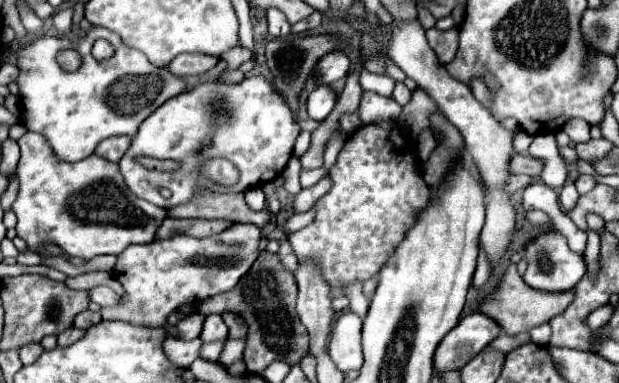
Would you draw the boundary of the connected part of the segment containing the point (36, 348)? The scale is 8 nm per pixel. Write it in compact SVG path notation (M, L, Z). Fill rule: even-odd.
M29 343L29 345L23 345L19 349L19 355L21 355L21 361L23 365L31 365L39 359L39 355L43 353L43 347L39 343Z

